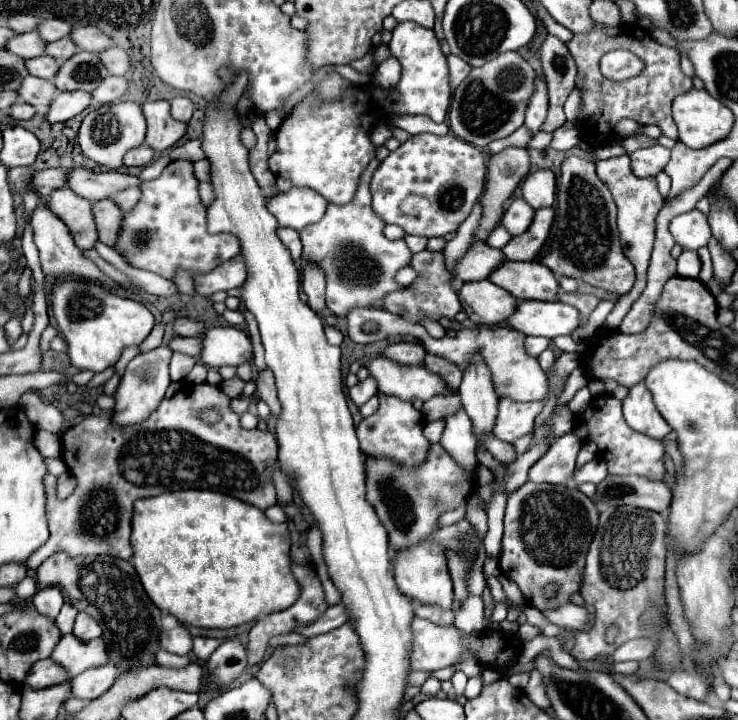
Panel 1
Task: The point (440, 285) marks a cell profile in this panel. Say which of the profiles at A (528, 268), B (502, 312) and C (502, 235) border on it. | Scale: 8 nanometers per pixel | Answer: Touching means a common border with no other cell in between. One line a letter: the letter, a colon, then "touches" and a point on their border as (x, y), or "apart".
A: apart
B: touches (460, 301)
C: apart

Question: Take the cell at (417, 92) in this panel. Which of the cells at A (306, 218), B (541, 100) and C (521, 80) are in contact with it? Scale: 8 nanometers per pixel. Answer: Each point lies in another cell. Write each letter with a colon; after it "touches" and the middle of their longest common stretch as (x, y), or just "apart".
A: touches (313, 191)
B: apart
C: touches (449, 106)

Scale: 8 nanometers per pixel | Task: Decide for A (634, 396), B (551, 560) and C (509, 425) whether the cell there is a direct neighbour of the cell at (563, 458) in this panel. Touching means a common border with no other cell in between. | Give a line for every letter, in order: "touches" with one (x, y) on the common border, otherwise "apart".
A: apart
B: touches (548, 483)
C: apart

